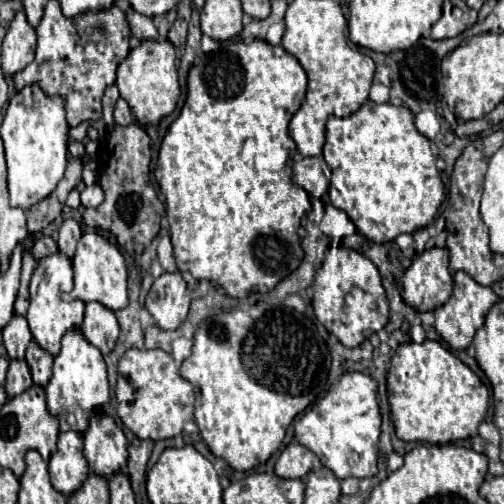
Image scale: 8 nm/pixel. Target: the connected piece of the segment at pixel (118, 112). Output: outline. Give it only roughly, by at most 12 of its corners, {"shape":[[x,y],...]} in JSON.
{"shape":[[123,98],[115,104],[115,124],[133,122],[131,108]]}

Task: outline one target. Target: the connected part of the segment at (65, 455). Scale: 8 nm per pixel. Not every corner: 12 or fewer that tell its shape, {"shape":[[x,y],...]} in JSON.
{"shape":[[59,432],[51,484],[65,496],[87,478],[83,434]]}

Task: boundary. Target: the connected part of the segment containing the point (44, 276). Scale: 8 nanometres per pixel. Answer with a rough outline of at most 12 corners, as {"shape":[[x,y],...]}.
{"shape":[[61,250],[37,260],[27,322],[53,356],[83,322],[69,300],[73,264]]}

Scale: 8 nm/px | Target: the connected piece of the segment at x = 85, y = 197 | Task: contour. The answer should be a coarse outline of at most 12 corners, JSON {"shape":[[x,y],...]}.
{"shape":[[99,184],[85,186],[81,204],[99,206],[103,188]]}

